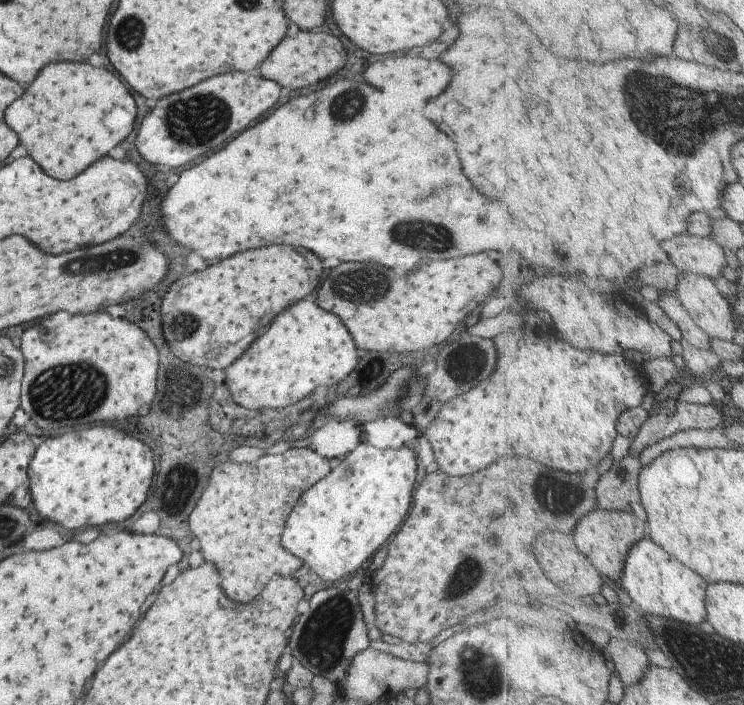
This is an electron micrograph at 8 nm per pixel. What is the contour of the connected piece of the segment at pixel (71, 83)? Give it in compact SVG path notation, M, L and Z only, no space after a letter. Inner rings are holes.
M51 62L41 68L27 90L7 106L5 124L17 134L19 144L39 164L39 168L57 180L69 180L81 174L89 164L107 156L131 130L135 122L135 102L127 88L107 70L85 62Z

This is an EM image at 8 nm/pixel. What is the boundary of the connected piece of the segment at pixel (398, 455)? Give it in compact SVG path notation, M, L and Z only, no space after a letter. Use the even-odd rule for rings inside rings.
M360 442L335 470L301 494L285 520L281 546L299 556L323 582L351 577L403 522L417 474L415 459L416 450L408 446L378 449Z

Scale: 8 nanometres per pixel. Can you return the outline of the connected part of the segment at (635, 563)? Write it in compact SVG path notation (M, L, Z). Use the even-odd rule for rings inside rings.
M651 538L641 540L629 551L619 585L629 594L633 605L648 618L666 617L688 625L703 624L707 620L707 580L681 564Z

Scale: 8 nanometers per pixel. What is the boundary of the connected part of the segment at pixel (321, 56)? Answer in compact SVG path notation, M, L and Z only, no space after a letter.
M299 30L293 36L284 36L279 44L273 48L273 52L259 66L259 74L263 78L275 80L283 88L291 90L301 90L307 86L313 86L321 82L319 78L327 78L341 70L345 64L345 50L341 42L331 34L326 34L323 30Z

